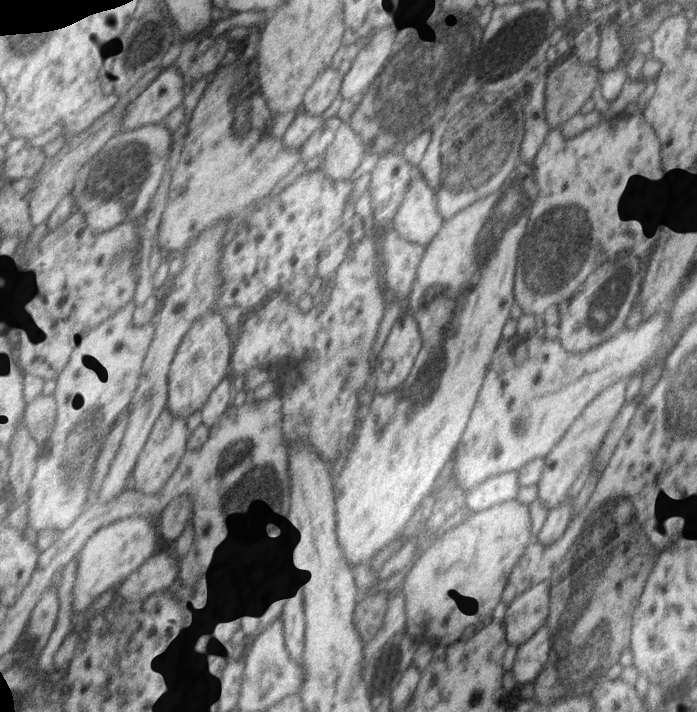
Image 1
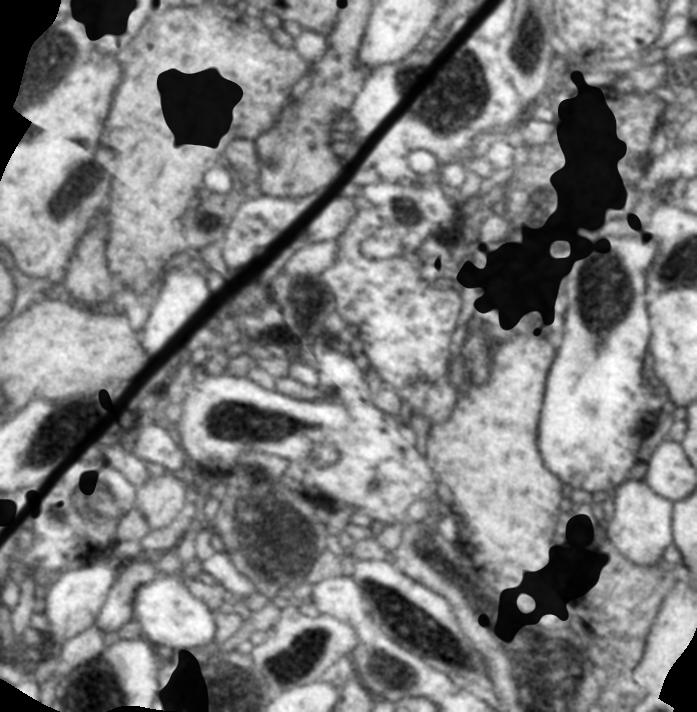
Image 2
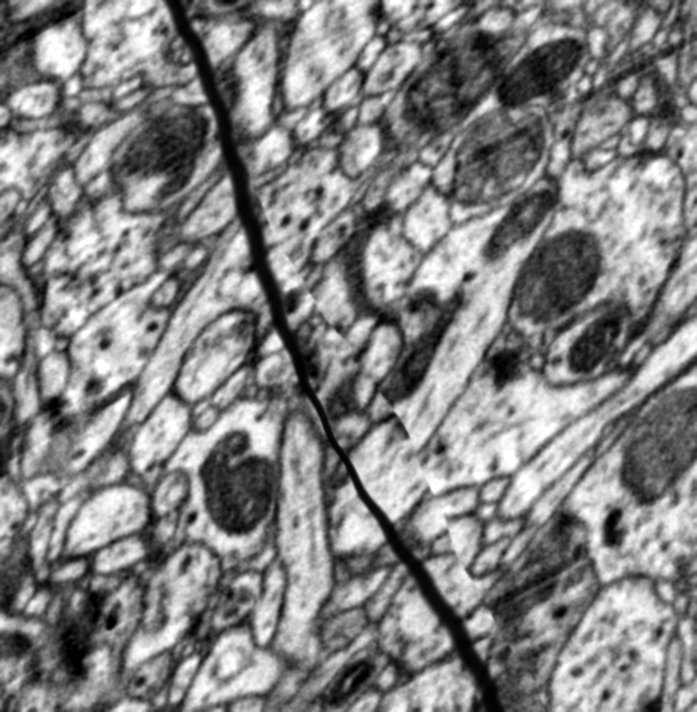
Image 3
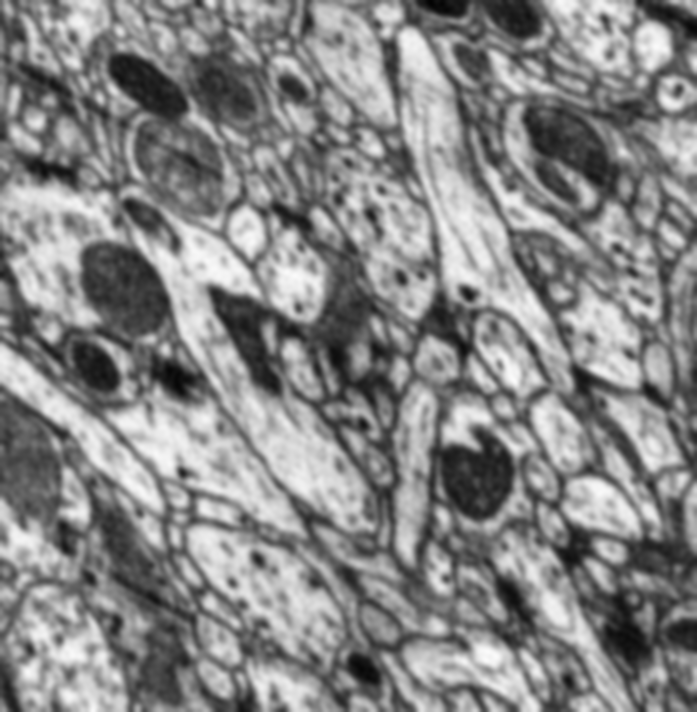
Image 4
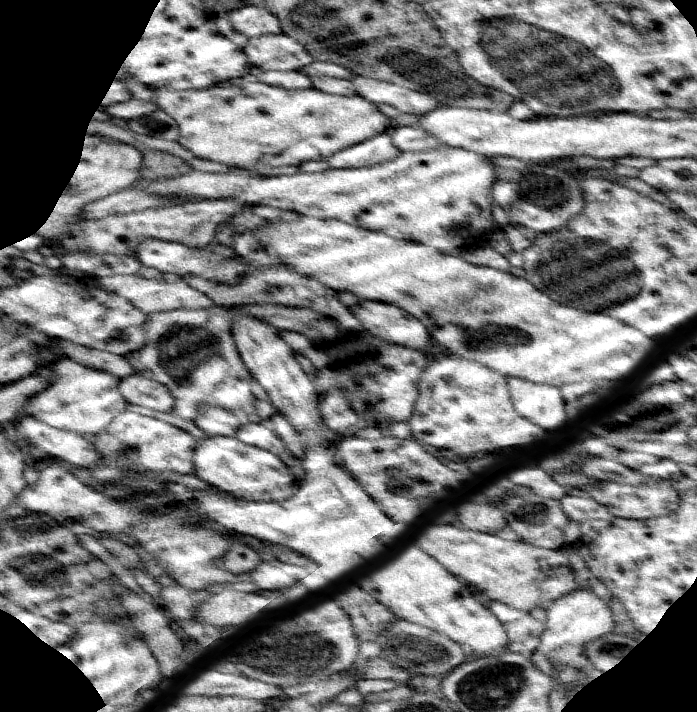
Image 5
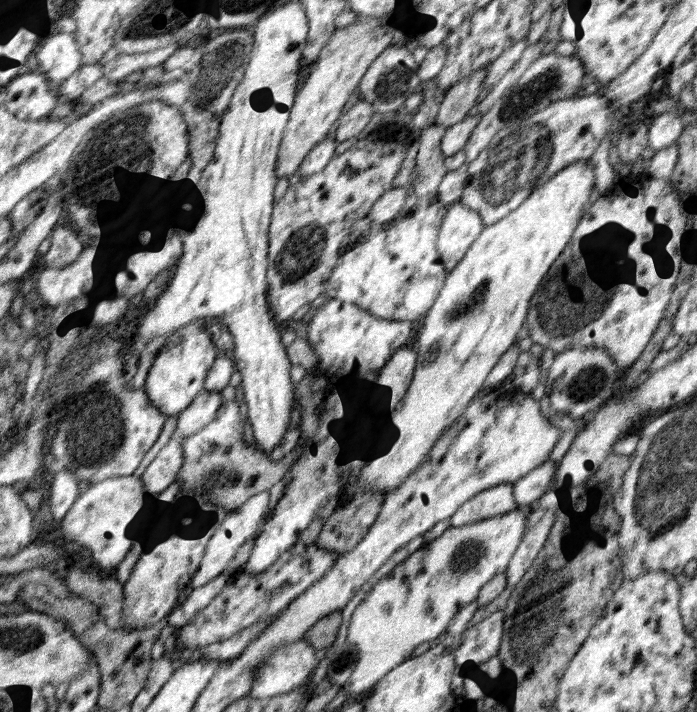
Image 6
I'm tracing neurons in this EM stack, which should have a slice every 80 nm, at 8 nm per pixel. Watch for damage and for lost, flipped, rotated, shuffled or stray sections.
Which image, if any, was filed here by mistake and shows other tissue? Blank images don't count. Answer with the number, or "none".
2

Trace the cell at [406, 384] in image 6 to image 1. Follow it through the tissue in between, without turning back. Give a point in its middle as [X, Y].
[401, 350]

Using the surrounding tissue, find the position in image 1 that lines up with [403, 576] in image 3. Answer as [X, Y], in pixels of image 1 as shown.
[413, 562]

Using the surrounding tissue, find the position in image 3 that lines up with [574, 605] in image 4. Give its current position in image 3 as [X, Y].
[140, 616]

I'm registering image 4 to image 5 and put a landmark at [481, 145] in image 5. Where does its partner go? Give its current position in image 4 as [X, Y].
[121, 445]

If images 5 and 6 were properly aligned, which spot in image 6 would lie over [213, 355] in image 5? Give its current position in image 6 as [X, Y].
[235, 456]

